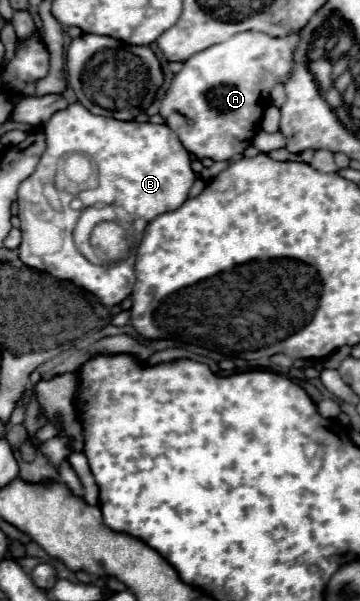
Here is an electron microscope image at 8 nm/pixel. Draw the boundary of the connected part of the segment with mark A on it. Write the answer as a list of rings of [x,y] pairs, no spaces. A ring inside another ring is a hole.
[[[242,32],[184,62],[162,98],[160,116],[178,134],[188,152],[196,158],[230,160],[250,146],[260,128],[270,90],[290,76],[298,36],[272,38],[262,32]]]

